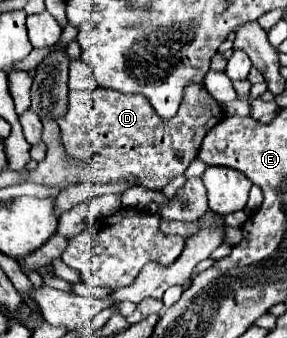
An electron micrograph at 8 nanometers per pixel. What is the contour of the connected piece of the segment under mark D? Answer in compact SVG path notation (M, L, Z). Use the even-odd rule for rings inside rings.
M203 83L185 87L181 107L171 121L163 121L143 95L123 95L113 89L97 87L93 91L69 91L67 113L57 119L57 125L61 129L61 145L65 147L65 153L71 159L79 159L89 165L89 169L93 171L93 185L113 183L133 175L137 179L137 185L151 191L161 191L173 177L185 173L189 163L197 157L203 137L213 125L223 121L223 115L225 113L221 105L213 99Z

